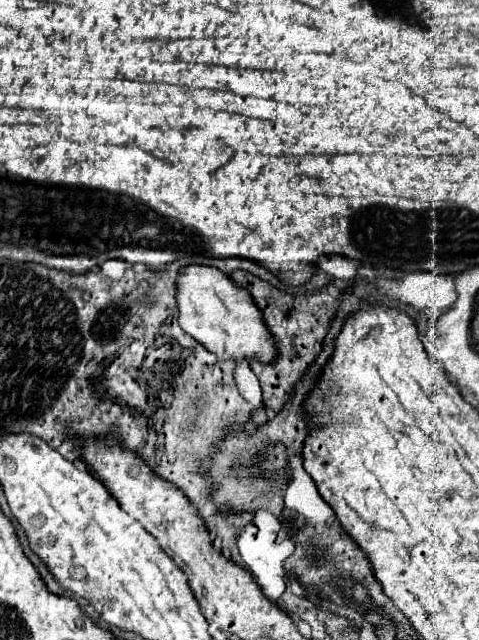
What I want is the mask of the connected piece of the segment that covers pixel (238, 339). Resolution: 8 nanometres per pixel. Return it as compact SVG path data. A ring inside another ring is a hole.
M186 266L178 276L178 310L180 326L194 336L206 350L214 352L220 360L250 360L256 358L262 364L274 362L278 348L272 332L264 324L262 312L256 308L252 296L234 286L234 282L212 266Z

